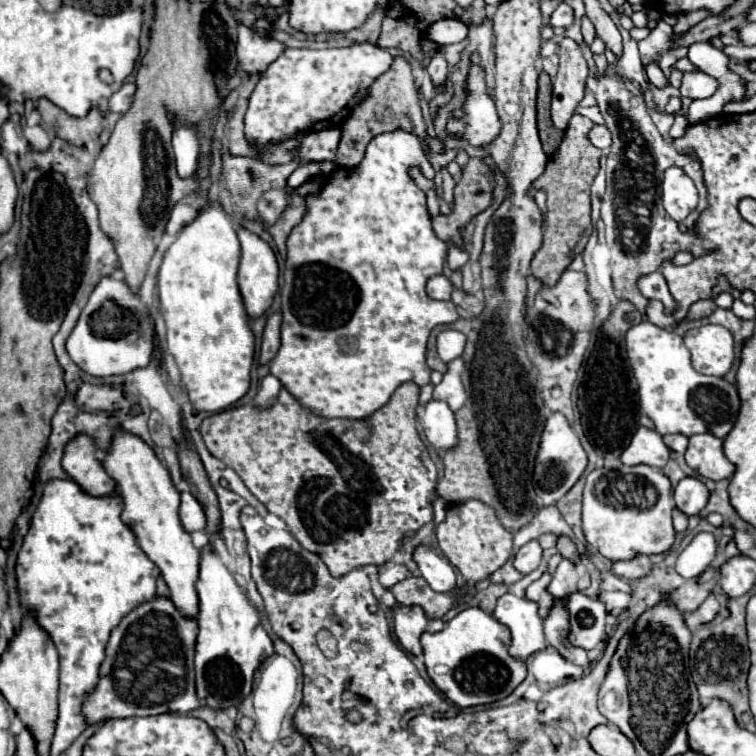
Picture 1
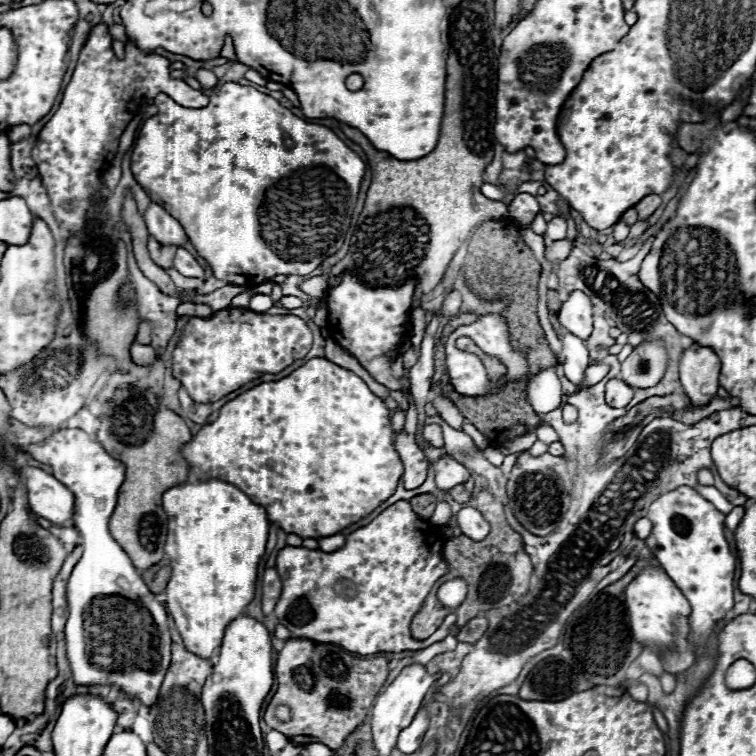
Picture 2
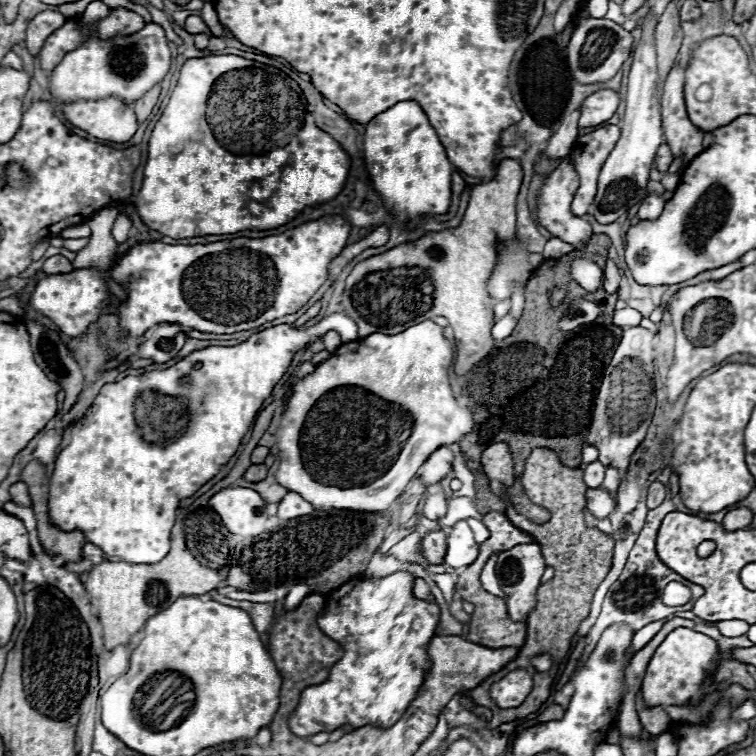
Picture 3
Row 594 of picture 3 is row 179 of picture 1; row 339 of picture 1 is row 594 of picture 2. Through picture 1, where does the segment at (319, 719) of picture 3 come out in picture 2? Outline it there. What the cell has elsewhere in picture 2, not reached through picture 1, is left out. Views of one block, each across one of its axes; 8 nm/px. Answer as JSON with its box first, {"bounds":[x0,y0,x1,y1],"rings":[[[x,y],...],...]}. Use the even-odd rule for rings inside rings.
{"bounds":[274,500,456,654],"rings":[[[398,500],[396,504],[392,504],[390,508],[386,508],[382,514],[378,514],[368,526],[364,528],[358,528],[354,530],[348,538],[346,538],[346,544],[344,548],[340,548],[338,552],[322,552],[322,550],[308,550],[308,548],[300,548],[300,546],[286,546],[280,550],[278,558],[276,558],[276,570],[282,578],[282,596],[280,600],[276,602],[276,608],[274,608],[274,614],[278,616],[280,624],[286,626],[294,638],[308,638],[308,640],[314,640],[314,642],[334,642],[334,644],[340,644],[344,646],[346,650],[350,652],[356,652],[356,654],[378,654],[378,652],[404,652],[404,650],[420,650],[420,648],[426,648],[434,642],[440,642],[448,636],[448,630],[450,626],[456,622],[456,616],[454,614],[448,614],[442,622],[442,626],[430,636],[430,640],[414,640],[412,634],[410,634],[410,622],[412,618],[416,616],[416,612],[422,608],[428,592],[432,590],[432,586],[436,584],[436,580],[440,576],[444,576],[448,572],[448,564],[446,560],[442,558],[442,546],[444,546],[444,540],[440,536],[440,540],[436,540],[436,536],[430,536],[430,532],[426,534],[424,532],[424,522],[414,514],[414,510],[410,508],[410,502],[408,500]]]}

